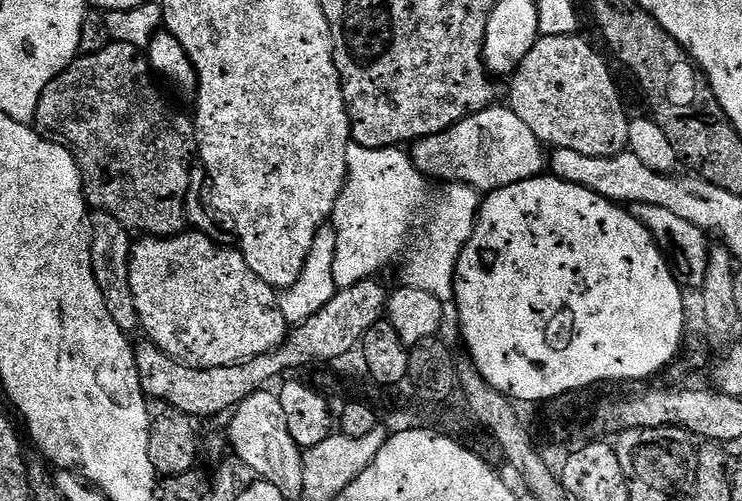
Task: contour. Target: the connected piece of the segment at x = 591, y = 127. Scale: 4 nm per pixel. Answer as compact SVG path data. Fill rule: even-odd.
M578 34L541 36L510 77L510 106L514 114L518 114L518 118L522 118L526 126L530 126L530 130L534 130L540 143L545 146L575 150L591 157L613 157L628 147L630 116L624 110L616 82L607 64L580 37Z

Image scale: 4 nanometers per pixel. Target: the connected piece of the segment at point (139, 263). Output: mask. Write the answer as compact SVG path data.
M185 230L178 236L144 236L137 239L133 243L132 256L128 260L128 277L136 307L135 319L140 320L141 326L144 327L143 335L147 339L153 340L165 354L173 356L175 360L181 360L183 364L188 364L192 368L217 368L218 366L241 364L244 360L274 350L288 337L290 325L286 322L286 318L282 318L277 289L262 282L262 278L258 278L258 274L254 274L250 270L250 266L246 266L246 258L235 247L221 246L209 236L204 236L198 231Z

